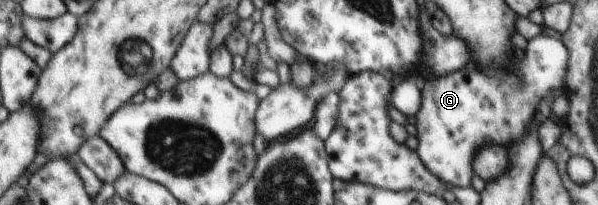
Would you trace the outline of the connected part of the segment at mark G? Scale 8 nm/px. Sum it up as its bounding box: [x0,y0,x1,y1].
[416,35,569,187]

